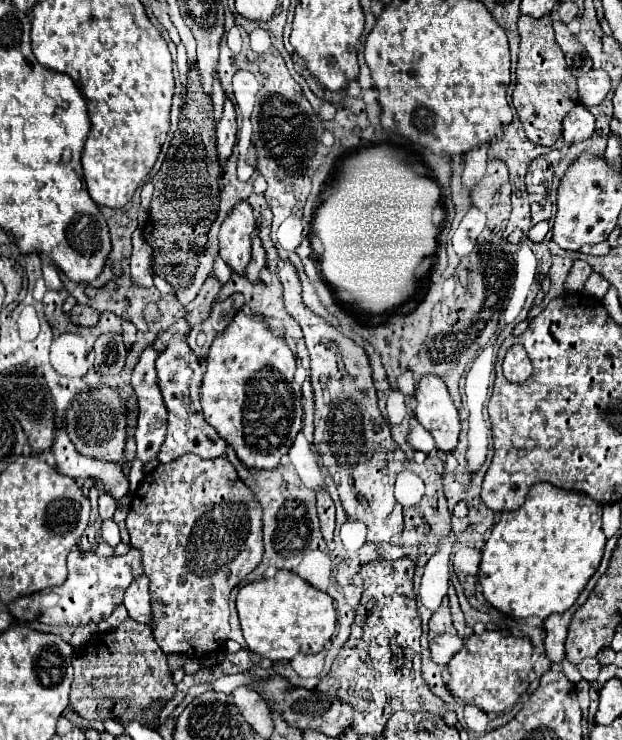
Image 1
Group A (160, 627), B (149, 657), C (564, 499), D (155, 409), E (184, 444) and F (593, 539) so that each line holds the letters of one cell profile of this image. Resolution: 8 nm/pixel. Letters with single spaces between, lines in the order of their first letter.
A
B
C F
D
E

